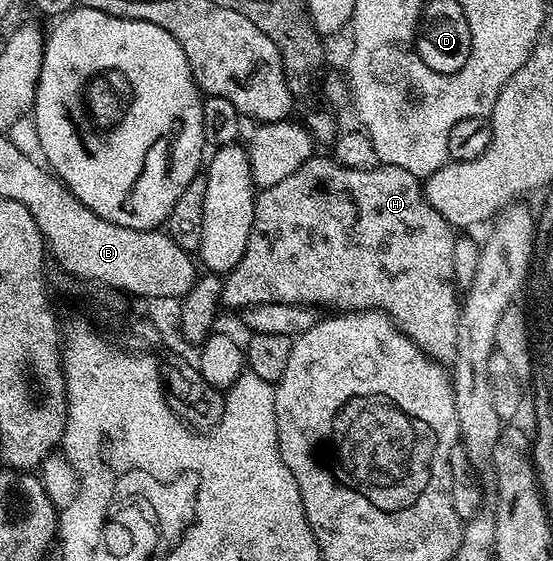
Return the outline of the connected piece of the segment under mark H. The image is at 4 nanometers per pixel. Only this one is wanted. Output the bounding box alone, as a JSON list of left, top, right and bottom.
[220,154,462,362]

